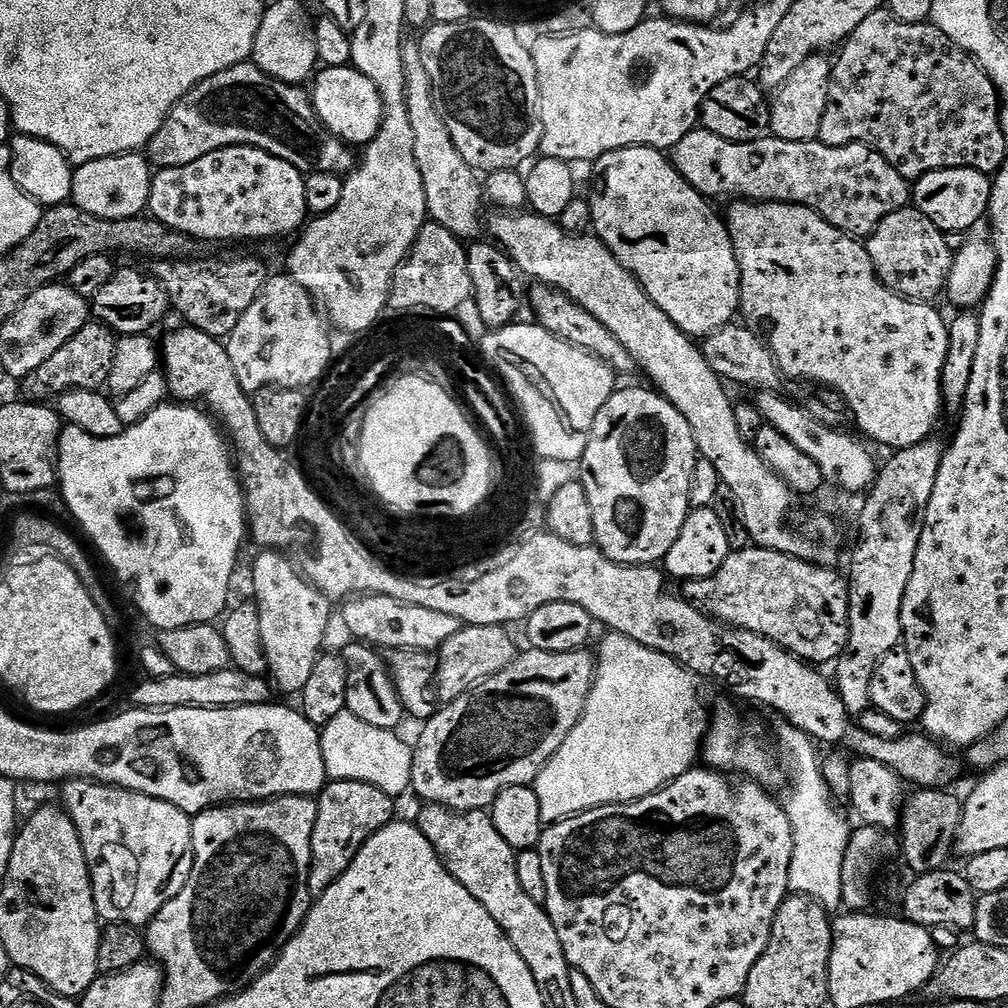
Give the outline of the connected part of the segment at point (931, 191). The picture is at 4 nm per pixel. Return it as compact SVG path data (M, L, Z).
M943 168L937 172L926 174L915 181L910 188L911 203L938 230L945 234L952 232L968 232L981 219L988 215L988 203L992 193L992 182L987 172L979 172L973 168Z

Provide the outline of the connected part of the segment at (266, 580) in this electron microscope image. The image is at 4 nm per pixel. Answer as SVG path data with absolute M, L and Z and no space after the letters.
M264 550L259 554L261 556L252 564L252 588L256 591L254 603L260 610L262 642L268 659L268 671L279 691L281 688L284 692L299 694L304 691L306 681L314 670L314 662L322 654L323 648L320 647L323 646L324 635L328 632L328 619L332 616L333 605L327 596L323 596L313 584L304 579L299 567L287 555L275 550Z

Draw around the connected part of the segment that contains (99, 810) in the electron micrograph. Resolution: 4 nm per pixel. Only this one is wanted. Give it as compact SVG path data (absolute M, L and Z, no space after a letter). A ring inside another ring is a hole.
M70 780L60 790L64 799L62 807L74 822L78 838L82 838L96 915L108 924L147 926L158 910L186 886L192 869L192 816L170 802L131 792L129 788L116 788L113 784L98 784L95 780Z

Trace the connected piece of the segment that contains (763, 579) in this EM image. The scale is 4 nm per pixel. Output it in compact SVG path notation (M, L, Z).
M747 546L741 552L736 550L729 551L726 562L722 562L722 566L718 566L718 570L714 574L710 574L710 578L702 578L701 580L683 581L682 591L683 599L693 604L699 612L704 612L712 619L720 621L722 624L730 624L733 628L741 628L742 630L750 630L754 634L762 634L766 638L770 638L775 644L780 645L788 652L792 652L795 656L799 656L801 660L813 666L831 665L837 661L842 654L844 647L848 644L848 585L845 573L842 571L835 572L837 569L832 566L823 564L811 564L808 560L799 560L790 554L782 554L775 552L769 548L758 548L755 546Z

